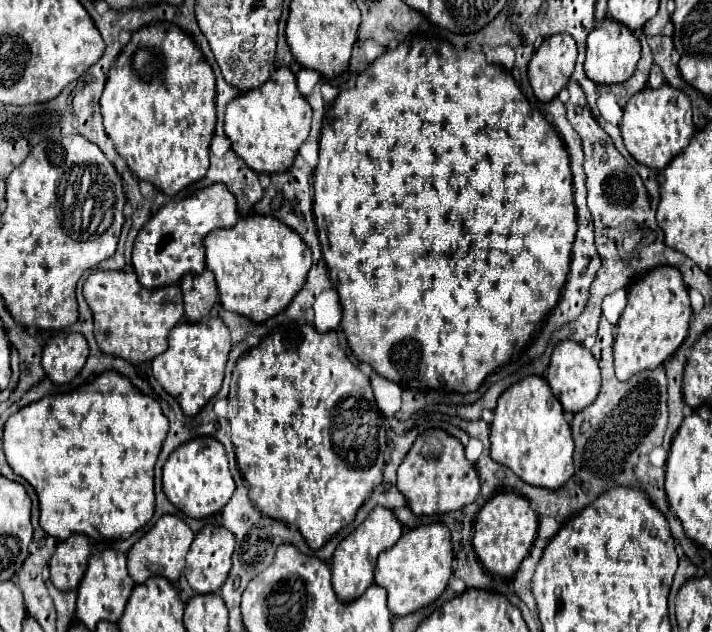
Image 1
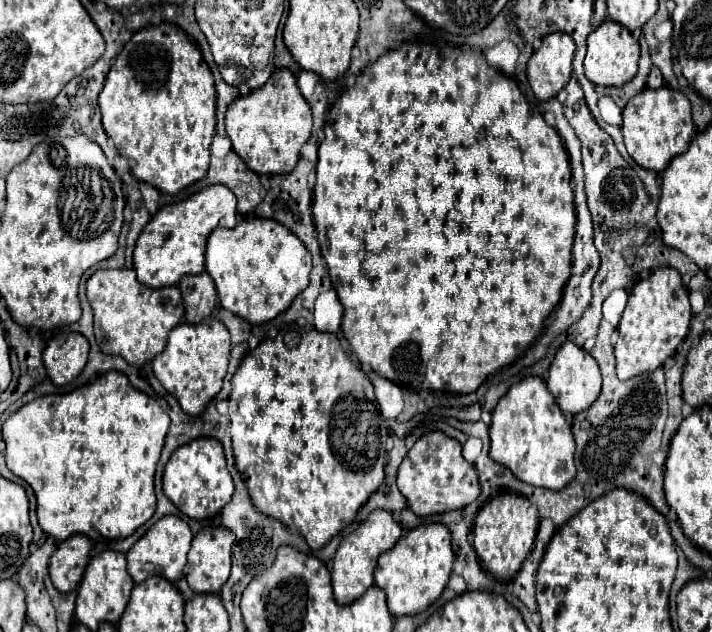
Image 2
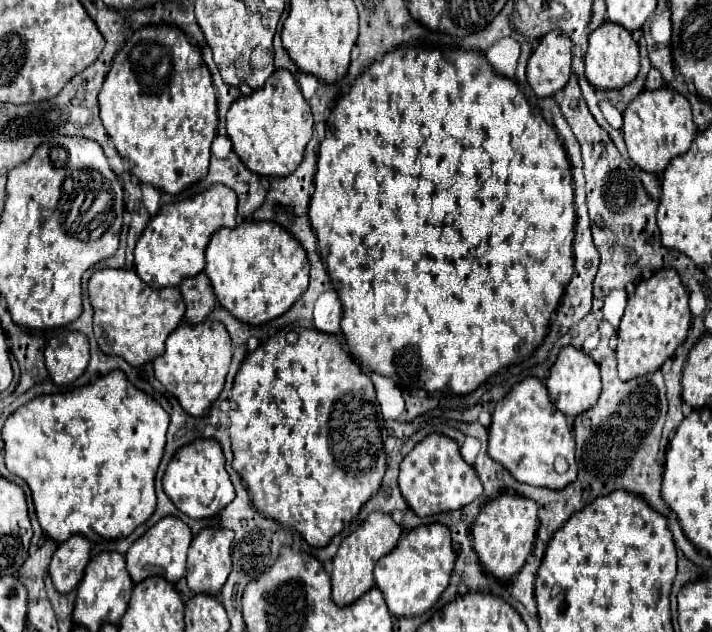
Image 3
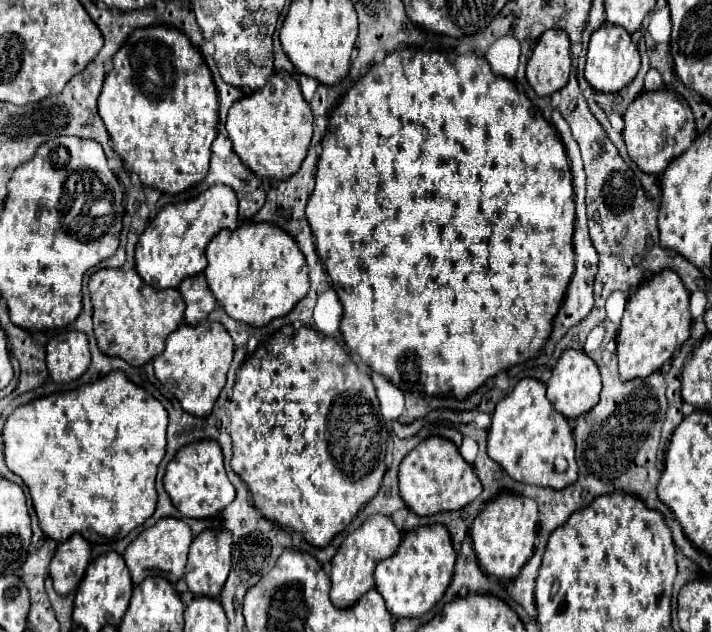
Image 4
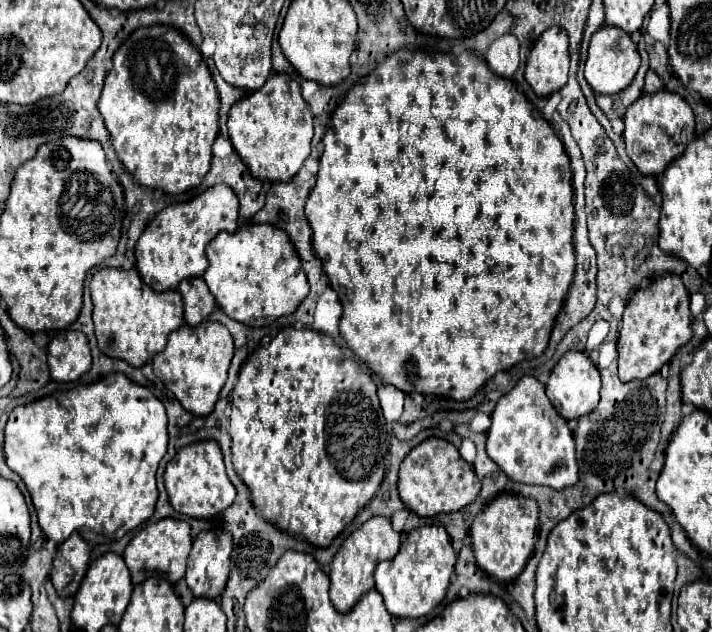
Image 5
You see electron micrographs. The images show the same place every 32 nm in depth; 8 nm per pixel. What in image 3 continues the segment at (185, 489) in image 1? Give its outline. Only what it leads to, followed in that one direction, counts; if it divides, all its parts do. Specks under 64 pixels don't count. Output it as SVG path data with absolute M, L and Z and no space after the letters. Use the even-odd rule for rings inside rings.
M200 438L182 446L168 462L162 484L164 484L164 492L174 502L174 506L182 514L198 520L216 516L234 498L234 486L226 472L222 448L216 440L210 438Z

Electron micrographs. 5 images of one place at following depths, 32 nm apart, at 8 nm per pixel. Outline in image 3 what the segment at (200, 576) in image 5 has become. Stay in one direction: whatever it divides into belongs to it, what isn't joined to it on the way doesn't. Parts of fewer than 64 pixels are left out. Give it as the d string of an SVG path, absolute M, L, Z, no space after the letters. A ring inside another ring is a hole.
M204 528L194 536L185 576L194 594L220 594L232 566L232 540L232 530L226 528Z

